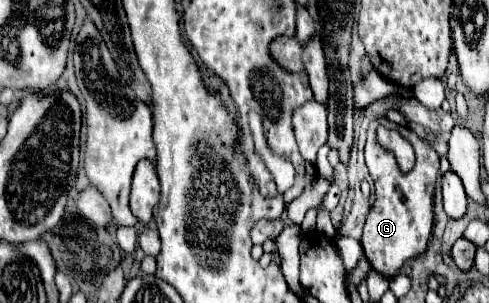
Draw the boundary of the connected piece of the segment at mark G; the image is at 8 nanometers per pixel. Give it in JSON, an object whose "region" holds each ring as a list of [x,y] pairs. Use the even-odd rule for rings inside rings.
{"region":[[[378,117],[370,123],[368,129],[368,141],[364,147],[365,163],[368,171],[374,179],[376,187],[376,199],[368,211],[364,231],[362,231],[362,247],[366,253],[366,259],[370,261],[372,269],[386,277],[398,275],[398,271],[404,267],[406,261],[424,255],[430,233],[432,233],[432,223],[434,223],[434,213],[432,213],[432,199],[434,199],[434,185],[438,177],[438,155],[408,127],[400,127],[390,123],[386,117]],[[376,127],[398,127],[398,131],[412,143],[416,151],[416,165],[410,173],[402,175],[398,171],[396,159],[392,153],[384,151],[378,141],[376,141]]]}

